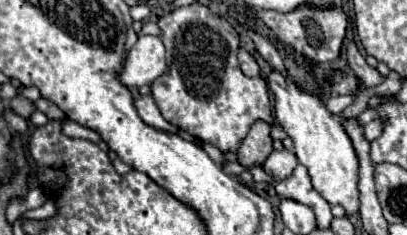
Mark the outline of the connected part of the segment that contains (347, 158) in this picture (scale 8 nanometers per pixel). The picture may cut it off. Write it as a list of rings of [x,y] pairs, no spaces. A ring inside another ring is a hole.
[[[277,70],[267,76],[267,84],[275,96],[275,120],[293,138],[293,146],[299,152],[315,152],[315,160],[307,156],[307,174],[313,188],[329,202],[345,208],[347,214],[359,214],[359,158],[339,118],[331,116],[319,98],[307,94],[293,78],[285,78]],[[315,148],[331,148],[331,152],[317,152]]]

